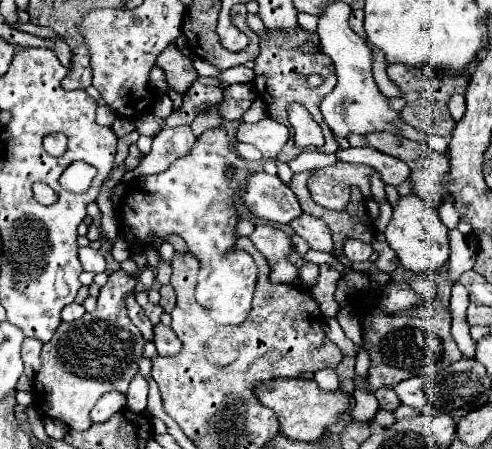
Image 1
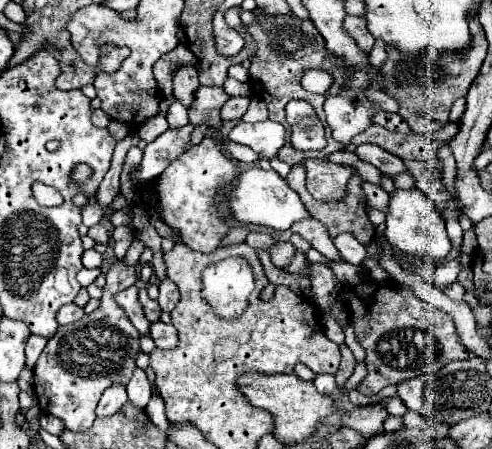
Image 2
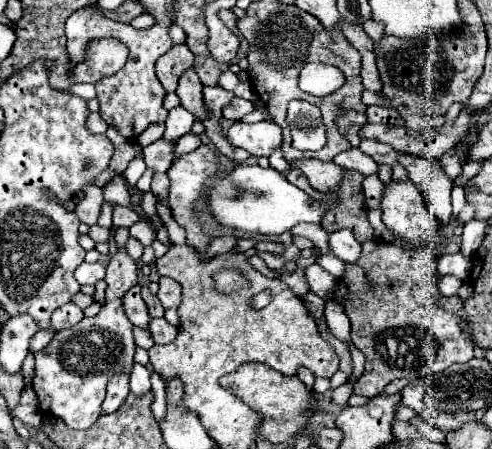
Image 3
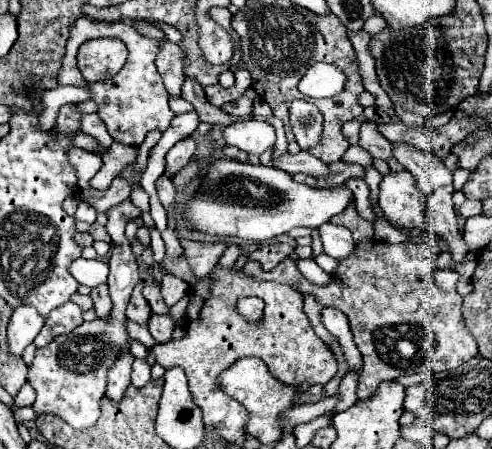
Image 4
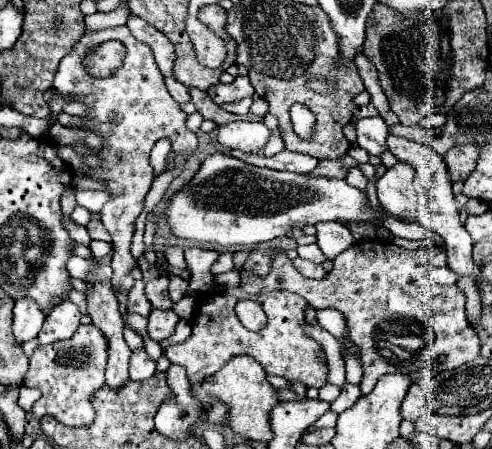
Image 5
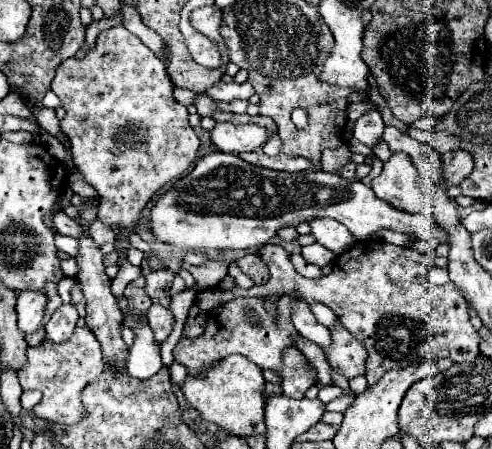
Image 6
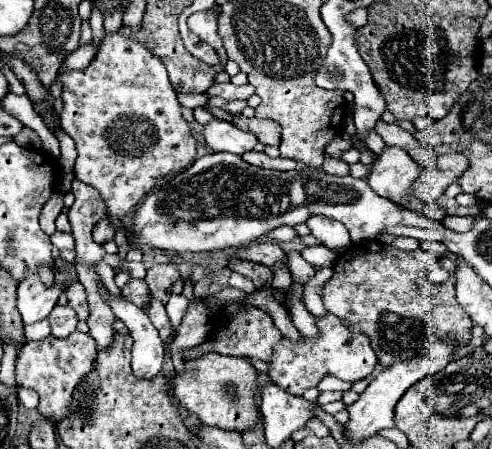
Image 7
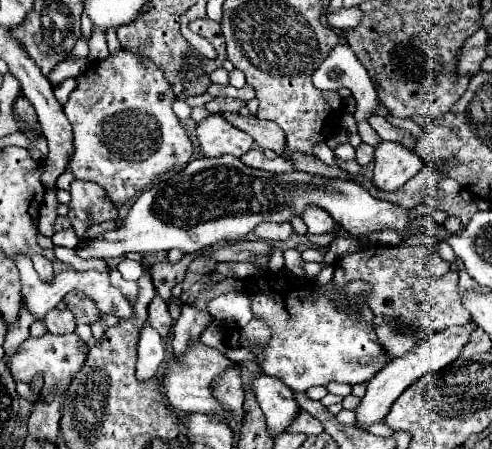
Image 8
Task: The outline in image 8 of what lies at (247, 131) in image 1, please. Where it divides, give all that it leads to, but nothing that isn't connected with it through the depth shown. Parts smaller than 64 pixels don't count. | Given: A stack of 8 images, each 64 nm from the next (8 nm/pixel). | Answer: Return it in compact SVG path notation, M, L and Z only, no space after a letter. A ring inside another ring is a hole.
M210 114L196 124L198 150L204 158L220 158L224 154L240 158L252 148L252 138L226 122L222 114Z

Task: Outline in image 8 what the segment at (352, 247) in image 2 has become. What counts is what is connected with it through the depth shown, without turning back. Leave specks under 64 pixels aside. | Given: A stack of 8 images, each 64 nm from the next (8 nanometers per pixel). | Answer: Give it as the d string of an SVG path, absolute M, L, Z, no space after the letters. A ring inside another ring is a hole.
M306 206L302 212L302 220L308 226L308 234L322 234L336 228L332 216L320 206Z

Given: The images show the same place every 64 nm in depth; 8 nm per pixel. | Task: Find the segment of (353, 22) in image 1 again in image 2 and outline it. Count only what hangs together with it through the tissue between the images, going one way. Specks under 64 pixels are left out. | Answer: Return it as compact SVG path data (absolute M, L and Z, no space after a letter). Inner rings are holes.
M346 16L346 18L344 18L344 30L348 30L346 34L348 34L356 44L360 44L358 48L360 48L364 54L370 54L372 44L374 44L374 38L372 38L372 34L370 34L368 28L366 28L366 20L364 20L364 18Z

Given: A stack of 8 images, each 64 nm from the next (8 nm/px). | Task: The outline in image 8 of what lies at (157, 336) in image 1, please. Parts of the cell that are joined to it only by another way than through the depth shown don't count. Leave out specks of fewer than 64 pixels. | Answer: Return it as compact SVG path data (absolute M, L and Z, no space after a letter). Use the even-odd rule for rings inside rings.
M154 296L154 300L148 306L148 324L158 330L160 336L168 336L172 330L172 316L168 312L168 302L160 296Z

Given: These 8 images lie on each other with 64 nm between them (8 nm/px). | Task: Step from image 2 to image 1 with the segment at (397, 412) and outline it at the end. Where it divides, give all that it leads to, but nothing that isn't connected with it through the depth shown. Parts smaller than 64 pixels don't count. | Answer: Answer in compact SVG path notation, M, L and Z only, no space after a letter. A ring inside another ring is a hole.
M380 388L380 392L376 394L376 398L378 398L382 410L394 412L394 410L400 406L400 400L398 400L398 396L392 392L392 388Z

